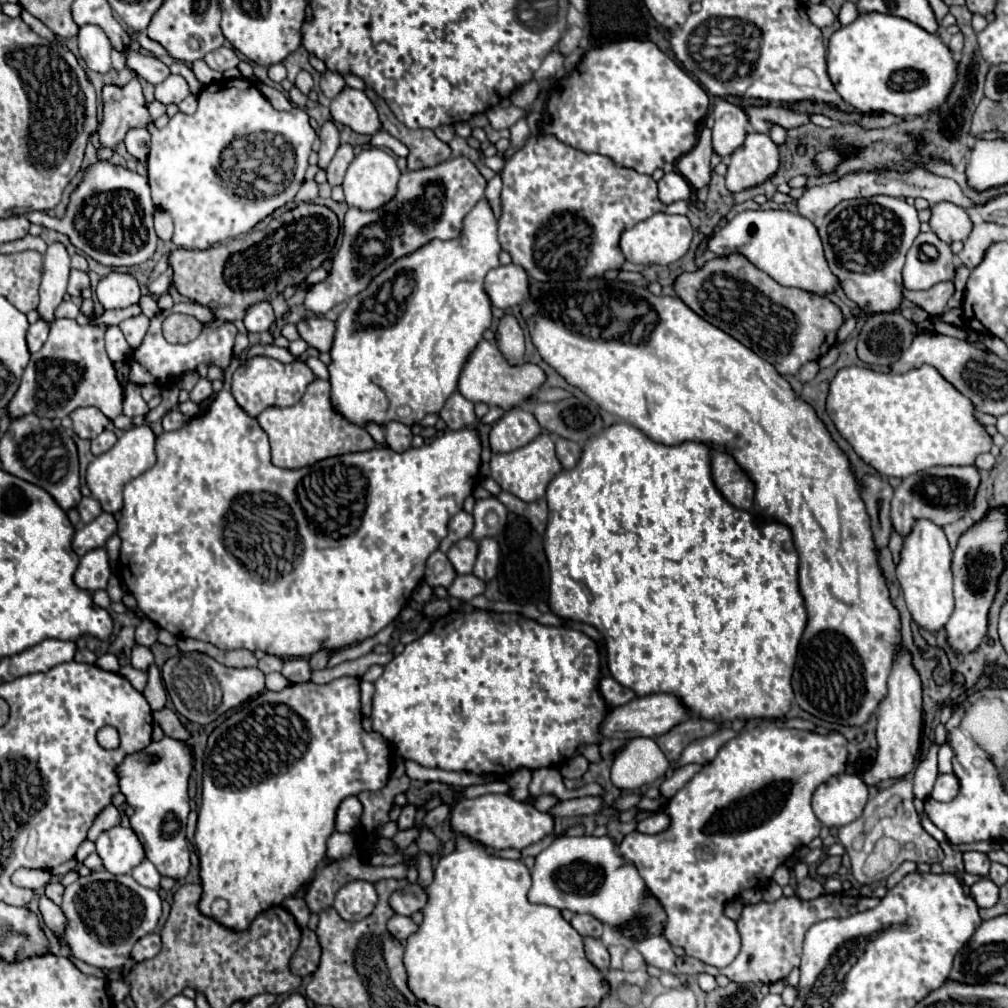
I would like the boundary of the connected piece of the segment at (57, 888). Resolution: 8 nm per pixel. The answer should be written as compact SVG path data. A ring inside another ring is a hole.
M49 882L47 888L45 888L45 896L51 898L55 904L61 904L61 900L63 900L63 890L65 890L65 886L63 886L61 882Z

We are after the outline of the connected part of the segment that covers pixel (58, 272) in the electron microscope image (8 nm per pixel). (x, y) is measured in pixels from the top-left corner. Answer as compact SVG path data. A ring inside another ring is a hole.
M51 244L47 248L47 252L43 254L43 280L41 280L41 288L39 288L41 302L37 306L37 312L39 312L41 320L47 322L47 324L51 324L55 320L55 310L63 302L63 296L65 296L65 290L67 290L67 278L69 278L69 270L71 270L69 262L71 262L71 258L69 258L63 244Z

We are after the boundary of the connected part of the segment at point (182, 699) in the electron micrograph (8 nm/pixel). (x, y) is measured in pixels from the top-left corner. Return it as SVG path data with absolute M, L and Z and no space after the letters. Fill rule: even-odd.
M181 654L163 666L163 682L175 710L191 722L211 724L231 708L265 690L265 676L259 668L227 668L205 654Z

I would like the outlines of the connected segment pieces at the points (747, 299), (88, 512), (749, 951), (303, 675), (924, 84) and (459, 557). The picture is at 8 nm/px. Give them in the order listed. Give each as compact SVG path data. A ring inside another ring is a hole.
M729 254L723 258L713 258L705 262L695 272L683 272L673 282L677 298L681 298L695 314L727 332L749 350L753 350L763 360L771 362L779 374L797 374L797 370L811 360L819 360L837 342L837 332L843 324L841 310L829 300L811 296L799 288L787 288L777 284L771 276L759 270L753 262L743 258L743 254Z
M83 498L81 502L79 502L79 506L77 506L77 510L79 510L79 514L81 514L81 520L87 524L87 522L91 522L93 518L97 518L103 510L101 510L101 506L99 506L99 502L97 500L93 500L93 498Z
M823 894L815 900L801 900L799 896L789 896L789 898L779 898L777 902L759 902L759 904L749 904L743 908L741 918L737 920L737 928L741 934L741 952L739 956L725 968L711 968L709 964L681 956L677 958L677 972L681 974L701 974L707 972L711 976L725 974L731 982L747 984L747 982L763 982L763 984L773 984L777 980L783 980L793 968L799 966L801 954L803 954L803 942L805 932L821 920L827 918L845 918L863 910L869 910L879 904L879 898L867 898L867 896L855 896L855 904L851 896L845 894Z
M289 660L289 662L285 662L281 674L283 674L289 682L307 682L309 676L311 676L309 662L305 662L305 660Z
M863 14L849 26L841 26L827 46L827 74L837 94L851 104L857 112L889 112L895 116L917 116L935 110L945 102L949 90L955 84L955 60L951 50L935 34L925 32L917 24L889 16L889 14Z
M463 538L451 546L451 550L447 552L447 558L457 570L457 574L469 574L477 560L477 552L479 552L479 544L471 538Z

